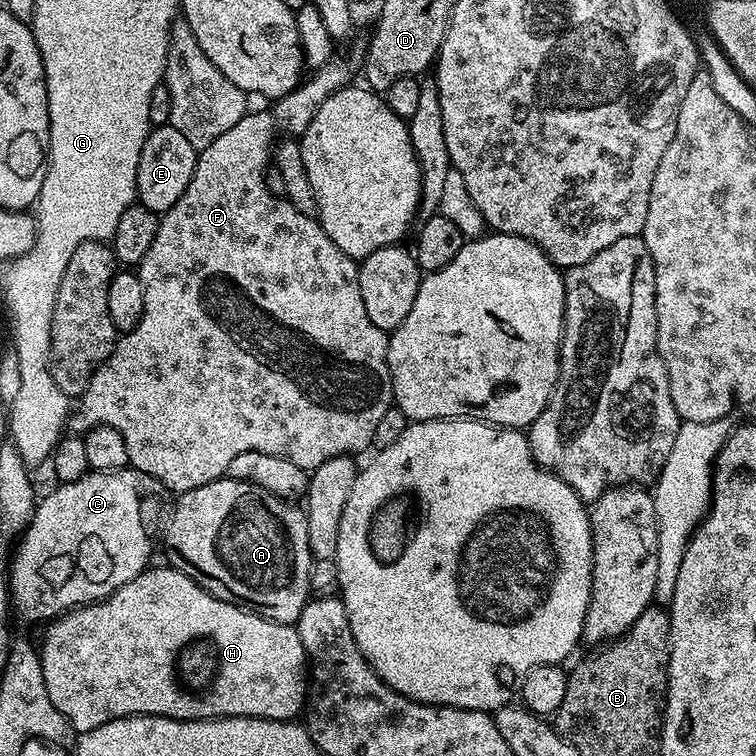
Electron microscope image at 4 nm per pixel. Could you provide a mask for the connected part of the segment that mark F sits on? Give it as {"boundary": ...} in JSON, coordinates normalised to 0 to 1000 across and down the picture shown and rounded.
{"boundary":[[[475,67],[462,74],[440,71],[423,90],[417,91],[398,110],[390,122],[369,128],[356,143],[344,143],[340,148],[328,146],[323,155],[310,167],[292,177],[278,193],[262,201],[257,230],[251,235],[251,246],[212,286],[209,310],[204,310],[204,321],[193,331],[193,341],[183,351],[183,364],[188,373],[188,384],[193,389],[193,405],[188,410],[188,426],[175,439],[165,439],[157,446],[151,463],[143,470],[143,478],[119,500],[119,511],[103,526],[102,537],[93,550],[93,566],[97,573],[110,574],[118,566],[139,561],[151,563],[156,574],[167,585],[167,601],[173,618],[185,624],[198,627],[209,639],[216,640],[224,652],[250,651],[262,643],[272,643],[278,638],[292,634],[300,626],[304,610],[313,601],[345,598],[362,601],[368,606],[378,606],[378,611],[389,611],[389,616],[411,622],[426,616],[437,606],[472,601],[480,593],[493,591],[495,567],[505,548],[520,538],[519,496],[513,488],[515,440],[500,437],[489,421],[484,421],[484,405],[479,399],[479,384],[474,384],[472,345],[459,339],[426,304],[422,290],[396,282],[377,261],[364,261],[353,250],[352,235],[361,210],[362,192],[372,183],[396,183],[402,179],[405,167],[421,151],[426,135],[437,130],[447,119],[462,115],[467,110],[466,99],[479,90],[479,74]]]}

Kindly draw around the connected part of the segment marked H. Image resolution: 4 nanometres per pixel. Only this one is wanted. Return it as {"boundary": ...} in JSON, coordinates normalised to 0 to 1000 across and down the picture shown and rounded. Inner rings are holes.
{"boundary":[[[226,749],[217,751],[197,750],[167,770],[151,786],[128,799],[112,799],[110,804],[98,804],[62,827],[58,836],[58,853],[52,853],[56,897],[61,902],[61,918],[66,918],[66,929],[98,960],[101,970],[122,968],[147,952],[160,952],[168,947],[218,947],[231,952],[286,952],[290,947],[329,947],[331,950],[357,950],[386,955],[398,946],[405,931],[405,869],[402,856],[394,844],[390,829],[385,825],[357,823],[339,811],[316,804],[312,799],[302,799],[279,788],[267,775],[262,775],[246,759]]]}

